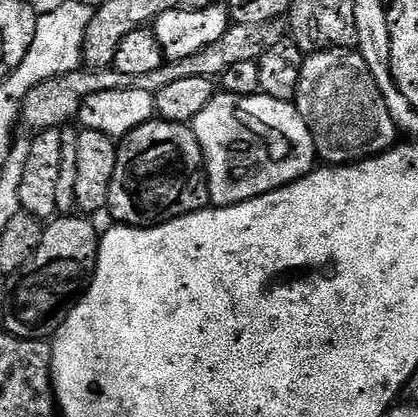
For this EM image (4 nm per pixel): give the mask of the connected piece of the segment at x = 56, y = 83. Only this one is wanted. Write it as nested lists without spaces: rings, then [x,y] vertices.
[[[283,19],[262,22],[258,26],[246,26],[245,24],[232,24],[206,50],[198,50],[198,54],[190,54],[190,58],[181,60],[170,60],[158,70],[153,70],[150,74],[122,74],[111,66],[81,66],[75,72],[67,72],[64,76],[55,76],[46,82],[38,82],[38,86],[30,90],[30,94],[24,99],[22,105],[23,123],[28,123],[32,130],[43,130],[54,128],[60,130],[71,125],[80,115],[80,104],[90,98],[90,94],[102,94],[106,90],[146,90],[156,93],[165,86],[171,86],[173,82],[179,82],[181,78],[220,78],[226,70],[238,66],[238,62],[259,61],[270,46],[274,46],[279,40],[285,39],[286,24]]]

